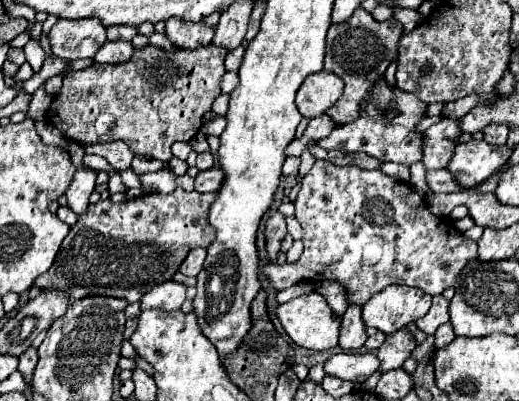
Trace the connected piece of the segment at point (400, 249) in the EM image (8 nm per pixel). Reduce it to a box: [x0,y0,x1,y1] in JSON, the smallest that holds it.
[262,161,476,307]

